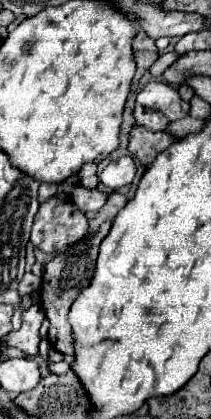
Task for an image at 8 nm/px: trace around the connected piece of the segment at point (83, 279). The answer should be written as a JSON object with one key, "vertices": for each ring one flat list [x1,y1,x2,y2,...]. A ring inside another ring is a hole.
{"vertices":[[104,221,100,225,100,229,90,235,88,239,88,247,84,247,84,239,70,245,64,253,58,253,48,265,46,271,42,275,42,289,40,289,40,307,46,313,48,321,50,321,50,345,64,355,74,355,74,347,72,347,72,339,70,339,70,323,66,321,68,309,72,305,72,301,78,297,78,293,92,281,94,269,96,269,96,257,98,257,98,247,102,243,102,239,108,235,112,221]]}

